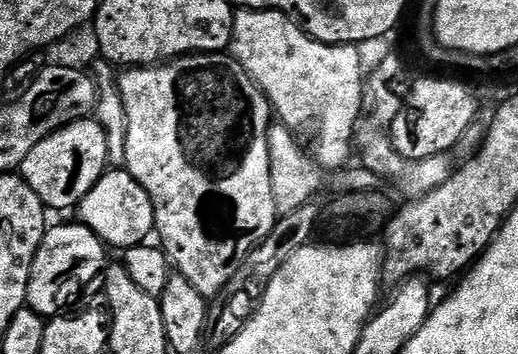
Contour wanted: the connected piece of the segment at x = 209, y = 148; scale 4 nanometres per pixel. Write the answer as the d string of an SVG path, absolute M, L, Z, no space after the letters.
M228 52L186 54L183 58L171 59L167 64L128 68L121 74L124 75L119 75L118 85L128 121L125 167L128 174L134 176L134 180L138 180L138 184L142 184L142 188L146 188L146 192L152 197L152 207L156 217L154 230L158 238L160 234L159 245L174 263L179 274L186 280L190 280L190 284L194 284L199 294L219 295L228 281L238 272L247 254L263 241L278 219L274 192L271 190L270 145L267 143L268 130L274 123L272 105L268 103L268 97L260 91L254 79L244 71L242 64Z

